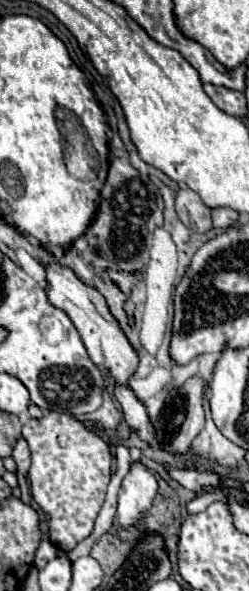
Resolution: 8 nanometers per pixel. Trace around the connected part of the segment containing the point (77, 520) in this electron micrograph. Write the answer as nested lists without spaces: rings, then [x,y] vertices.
[[[47,413],[23,425],[23,437],[31,449],[31,495],[49,515],[51,541],[61,549],[71,549],[93,533],[97,513],[105,501],[111,479],[111,451],[103,437],[83,421],[67,413]]]

